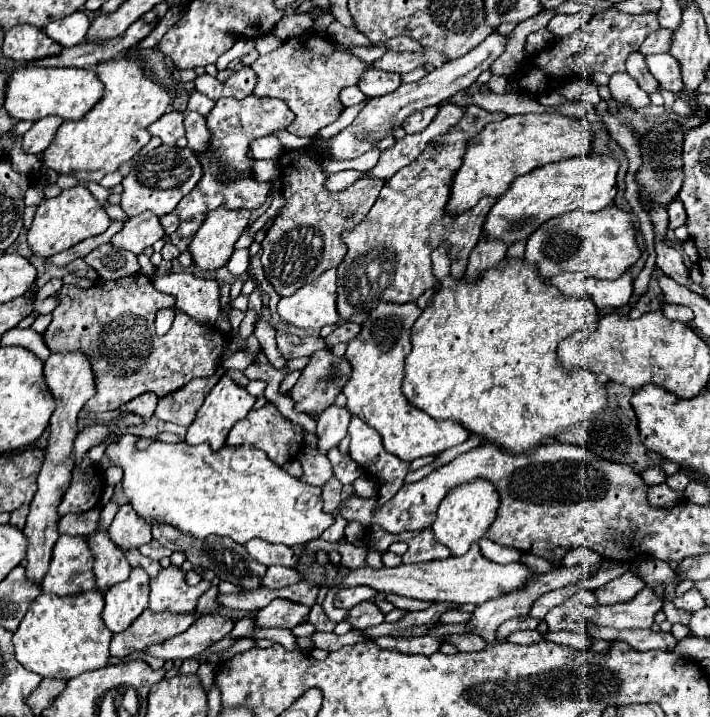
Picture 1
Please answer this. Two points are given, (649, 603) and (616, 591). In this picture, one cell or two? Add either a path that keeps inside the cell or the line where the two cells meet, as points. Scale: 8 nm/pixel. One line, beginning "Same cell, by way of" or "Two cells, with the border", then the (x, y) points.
Two cells, with the border (594, 591), (597, 602), (599, 604), (602, 604), (603, 606), (610, 606), (630, 602), (641, 590), (643, 590), (644, 587), (646, 587)

